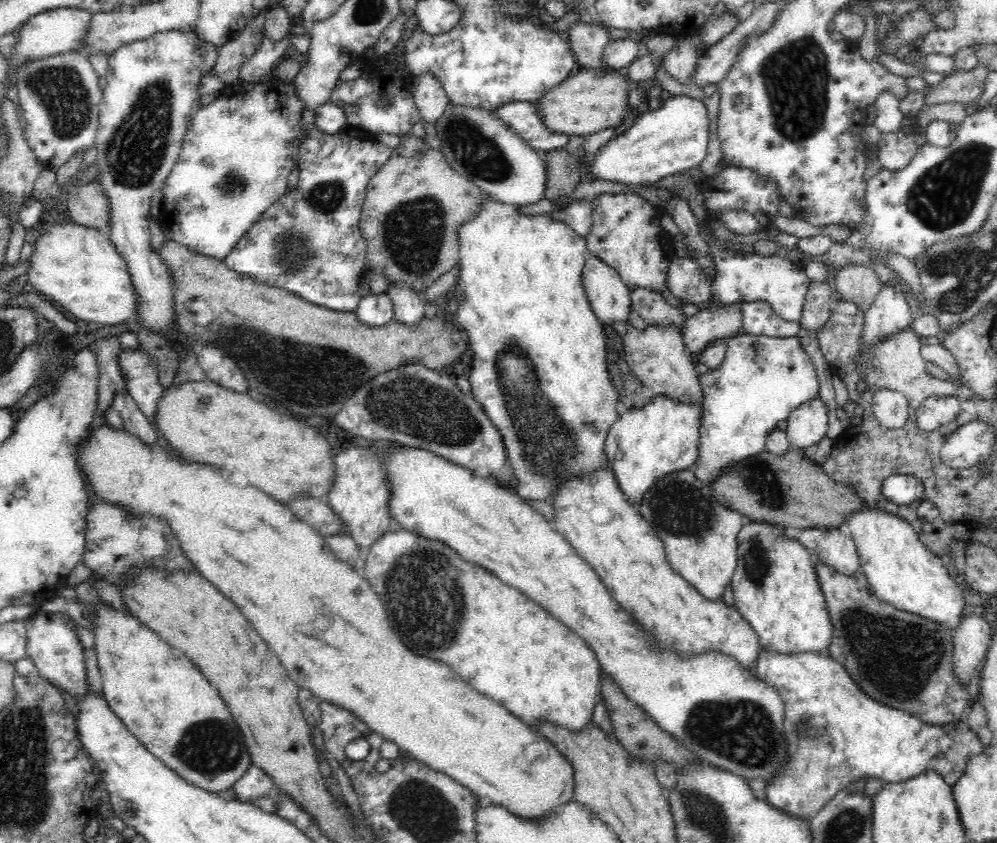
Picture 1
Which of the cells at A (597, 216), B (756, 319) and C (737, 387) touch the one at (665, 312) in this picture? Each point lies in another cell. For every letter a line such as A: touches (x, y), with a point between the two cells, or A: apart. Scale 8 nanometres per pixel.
A: touches (646, 289)
B: apart
C: apart

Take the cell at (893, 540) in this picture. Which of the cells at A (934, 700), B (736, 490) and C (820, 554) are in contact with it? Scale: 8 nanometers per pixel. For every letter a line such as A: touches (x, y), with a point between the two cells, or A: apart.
A: touches (901, 609)
B: touches (855, 513)
C: touches (857, 553)

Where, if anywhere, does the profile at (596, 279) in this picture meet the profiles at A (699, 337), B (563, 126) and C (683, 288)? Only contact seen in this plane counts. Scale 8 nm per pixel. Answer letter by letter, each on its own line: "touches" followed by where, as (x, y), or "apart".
A: apart
B: apart
C: apart

